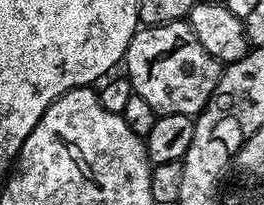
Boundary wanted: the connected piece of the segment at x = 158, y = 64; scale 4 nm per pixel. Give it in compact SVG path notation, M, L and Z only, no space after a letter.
M185 20L160 24L154 28L138 27L127 46L123 61L124 75L131 82L136 96L144 98L163 116L183 114L196 117L200 114L219 82L222 67L220 60L203 50L199 38L195 38Z

